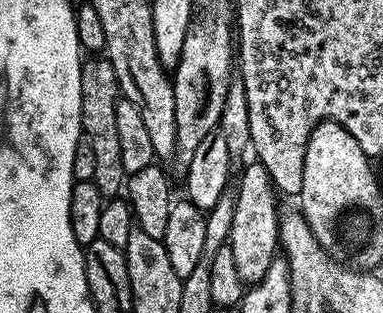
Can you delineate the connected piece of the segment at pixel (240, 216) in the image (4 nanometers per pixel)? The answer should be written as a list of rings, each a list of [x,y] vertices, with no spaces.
[[[250,161],[250,164],[243,169],[238,187],[236,186],[236,194],[236,213],[232,215],[228,246],[232,249],[232,258],[236,260],[236,270],[239,271],[243,284],[253,285],[260,282],[264,273],[268,273],[268,265],[272,265],[272,261],[280,251],[279,196],[274,190],[274,182],[268,177],[268,169],[264,169],[264,165],[257,161]]]

